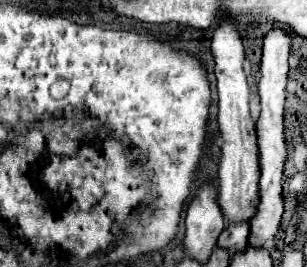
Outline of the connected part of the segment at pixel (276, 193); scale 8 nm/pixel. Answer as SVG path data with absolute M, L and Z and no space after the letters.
M270 29L264 37L264 53L260 63L260 75L258 75L258 95L262 113L256 123L258 131L258 147L260 147L260 165L262 165L262 177L260 177L260 203L258 213L250 221L250 235L248 245L250 247L262 247L266 241L274 239L274 235L280 229L280 219L284 213L284 199L282 199L282 171L286 163L286 141L284 141L284 95L286 95L286 77L288 77L288 55L290 55L290 35L282 29Z

